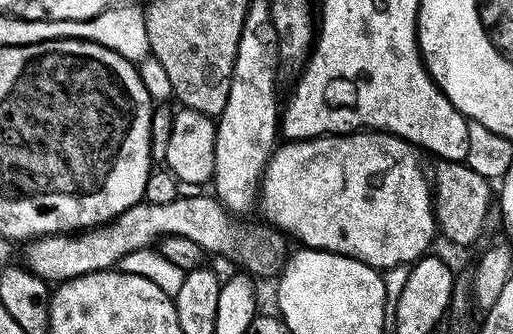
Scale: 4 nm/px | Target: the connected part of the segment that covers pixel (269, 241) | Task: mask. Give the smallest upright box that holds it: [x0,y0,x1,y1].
[24,195,287,283]

